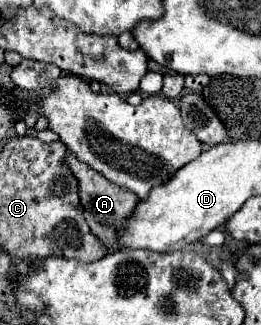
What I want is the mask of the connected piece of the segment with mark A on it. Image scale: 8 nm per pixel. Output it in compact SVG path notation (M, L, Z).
M67 151L67 157L65 157L65 163L69 165L71 173L75 175L77 183L79 183L79 197L81 197L81 205L83 205L83 215L93 231L93 235L101 237L109 247L115 249L115 227L123 225L123 221L129 217L129 213L135 209L135 201L137 201L137 195L131 193L129 189L125 187L119 187L111 181L107 181L101 173L93 171L87 163L81 163L73 153Z

